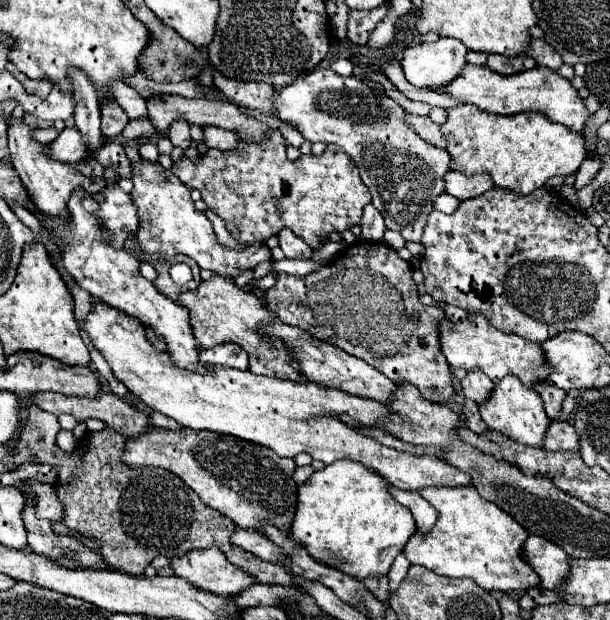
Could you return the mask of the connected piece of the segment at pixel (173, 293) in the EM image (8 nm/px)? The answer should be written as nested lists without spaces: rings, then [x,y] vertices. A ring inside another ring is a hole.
[[[175,256],[175,258],[163,260],[163,262],[153,262],[153,260],[147,260],[147,262],[151,262],[151,264],[157,268],[157,272],[159,272],[157,280],[153,282],[155,288],[159,288],[159,292],[165,294],[165,296],[171,298],[171,300],[177,300],[181,292],[187,292],[187,290],[197,288],[197,284],[201,282],[201,278],[199,278],[199,266],[197,266],[195,260],[191,260],[189,256]],[[175,262],[183,262],[183,264],[187,264],[187,266],[193,270],[193,278],[191,278],[187,284],[183,284],[183,286],[181,286],[181,284],[175,284],[175,282],[169,278],[169,268],[171,268],[171,264],[175,264]]]

